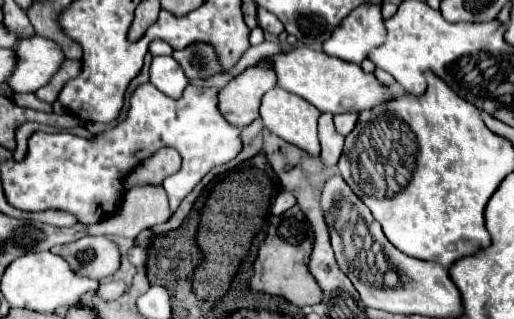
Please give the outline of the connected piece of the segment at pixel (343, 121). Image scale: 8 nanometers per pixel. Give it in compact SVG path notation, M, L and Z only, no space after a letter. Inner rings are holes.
M343 113L343 115L335 115L333 121L335 121L335 129L341 135L349 135L357 123L357 115L355 113Z

